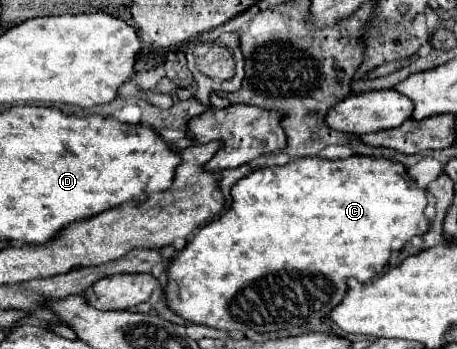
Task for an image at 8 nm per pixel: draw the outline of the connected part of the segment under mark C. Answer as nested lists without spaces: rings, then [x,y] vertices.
[[[353,155],[353,157],[337,159],[337,161],[323,161],[323,159],[315,159],[315,157],[305,157],[305,159],[297,159],[297,161],[291,161],[281,167],[275,165],[275,167],[257,169],[233,185],[231,199],[233,201],[231,201],[229,209],[223,211],[223,215],[219,219],[201,227],[193,235],[193,241],[189,241],[183,247],[183,251],[171,261],[171,265],[167,267],[167,283],[165,283],[167,307],[173,313],[177,313],[179,317],[183,317],[189,323],[197,323],[197,325],[205,325],[205,327],[213,327],[213,329],[223,329],[223,331],[271,333],[271,331],[299,327],[305,321],[325,317],[347,293],[345,279],[355,277],[357,281],[365,283],[371,277],[379,275],[385,269],[385,265],[391,257],[391,251],[403,249],[403,245],[411,237],[423,235],[429,227],[429,221],[423,215],[423,211],[427,207],[427,191],[423,191],[415,185],[415,181],[409,177],[407,169],[401,163],[391,163],[385,157],[371,159],[371,157],[363,157],[363,155]]]

